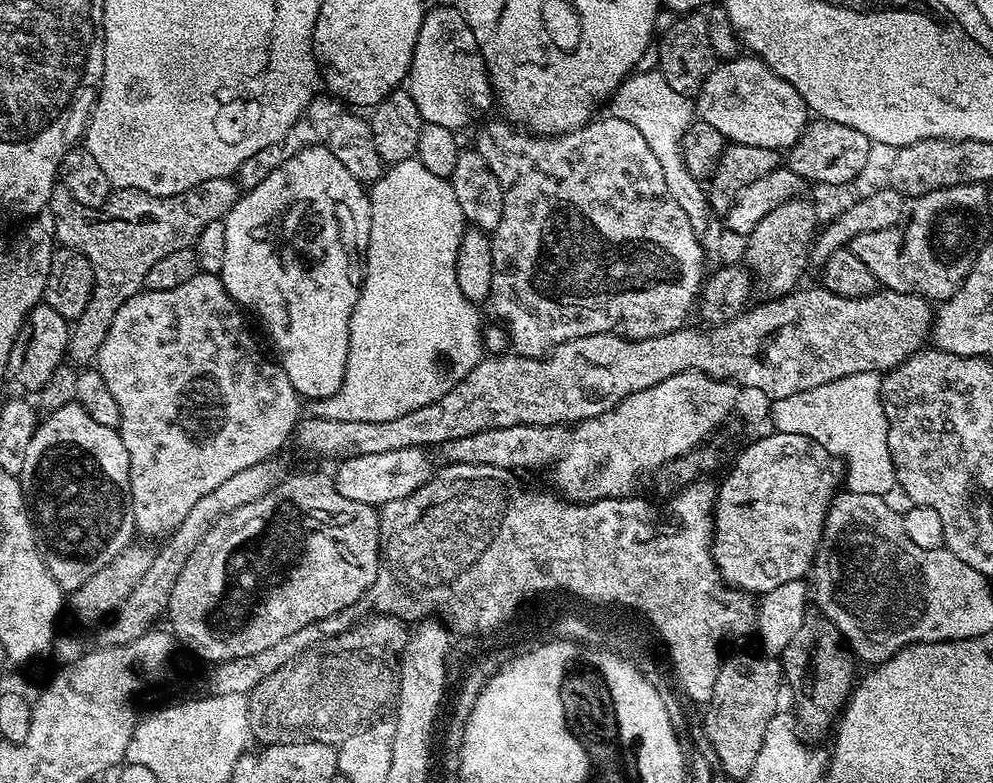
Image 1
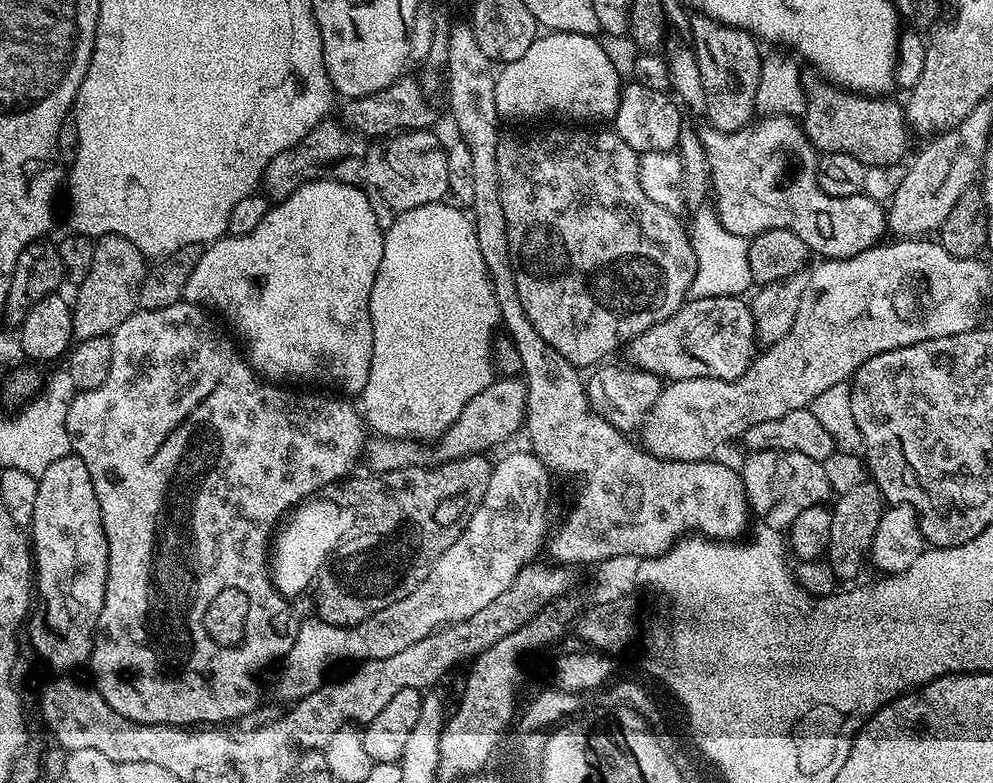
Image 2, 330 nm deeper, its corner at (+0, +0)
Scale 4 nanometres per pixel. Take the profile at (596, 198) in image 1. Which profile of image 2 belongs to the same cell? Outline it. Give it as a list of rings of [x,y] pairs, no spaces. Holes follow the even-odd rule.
[[[568,126],[572,128],[544,128],[541,132],[516,132],[513,136],[508,134],[501,135],[498,142],[498,182],[500,183],[500,197],[502,198],[502,210],[506,213],[506,238],[508,239],[508,253],[512,259],[512,269],[514,270],[514,282],[518,286],[518,298],[522,298],[522,306],[526,310],[526,318],[530,318],[530,322],[534,322],[534,330],[538,330],[538,334],[542,334],[542,338],[546,338],[546,342],[550,346],[554,346],[554,350],[558,350],[558,354],[562,354],[562,358],[566,358],[566,362],[575,364],[581,370],[591,369],[593,366],[599,365],[601,362],[609,359],[608,352],[612,352],[615,348],[623,349],[628,341],[632,340],[638,334],[645,332],[650,326],[654,326],[658,322],[662,322],[666,318],[670,318],[670,314],[674,314],[689,299],[692,291],[692,283],[694,282],[694,274],[696,273],[696,255],[694,254],[694,246],[689,229],[680,221],[681,217],[677,213],[666,210],[662,206],[658,206],[658,202],[652,201],[647,195],[646,190],[642,190],[642,182],[638,182],[638,162],[640,156],[630,146],[626,146],[626,142],[622,142],[620,135],[614,130],[608,132],[591,132],[588,126]]]

